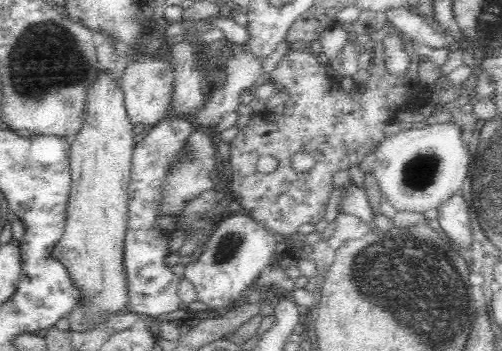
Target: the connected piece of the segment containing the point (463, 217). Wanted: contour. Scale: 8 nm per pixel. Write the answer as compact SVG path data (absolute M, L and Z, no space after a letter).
M462 193L452 195L437 208L437 215L442 229L448 233L448 237L456 243L468 248L472 241L470 233L470 217L468 217L468 205L464 201Z

